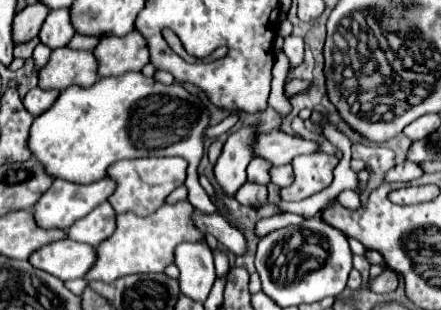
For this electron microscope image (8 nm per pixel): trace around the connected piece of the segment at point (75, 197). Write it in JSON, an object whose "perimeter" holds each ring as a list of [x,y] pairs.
{"perimeter":[[[56,179],[32,207],[34,221],[40,229],[66,231],[74,221],[104,203],[112,191],[114,183],[110,179],[100,179],[88,187],[72,187],[72,183],[64,183],[64,179]]]}

